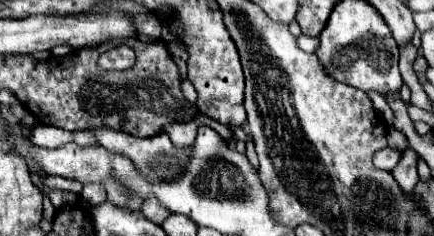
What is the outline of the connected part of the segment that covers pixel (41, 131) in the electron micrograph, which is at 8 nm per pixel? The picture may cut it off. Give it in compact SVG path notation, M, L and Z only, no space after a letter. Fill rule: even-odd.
M35 125L29 139L35 145L45 147L45 149L61 147L63 143L69 143L69 141L85 145L85 147L93 147L93 141L91 141L89 135L91 135L89 131L65 131L65 129L53 127L53 125Z

